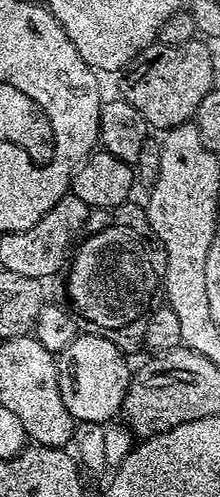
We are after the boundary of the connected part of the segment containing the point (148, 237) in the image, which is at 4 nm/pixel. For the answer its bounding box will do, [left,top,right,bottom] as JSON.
[66,209,164,332]

